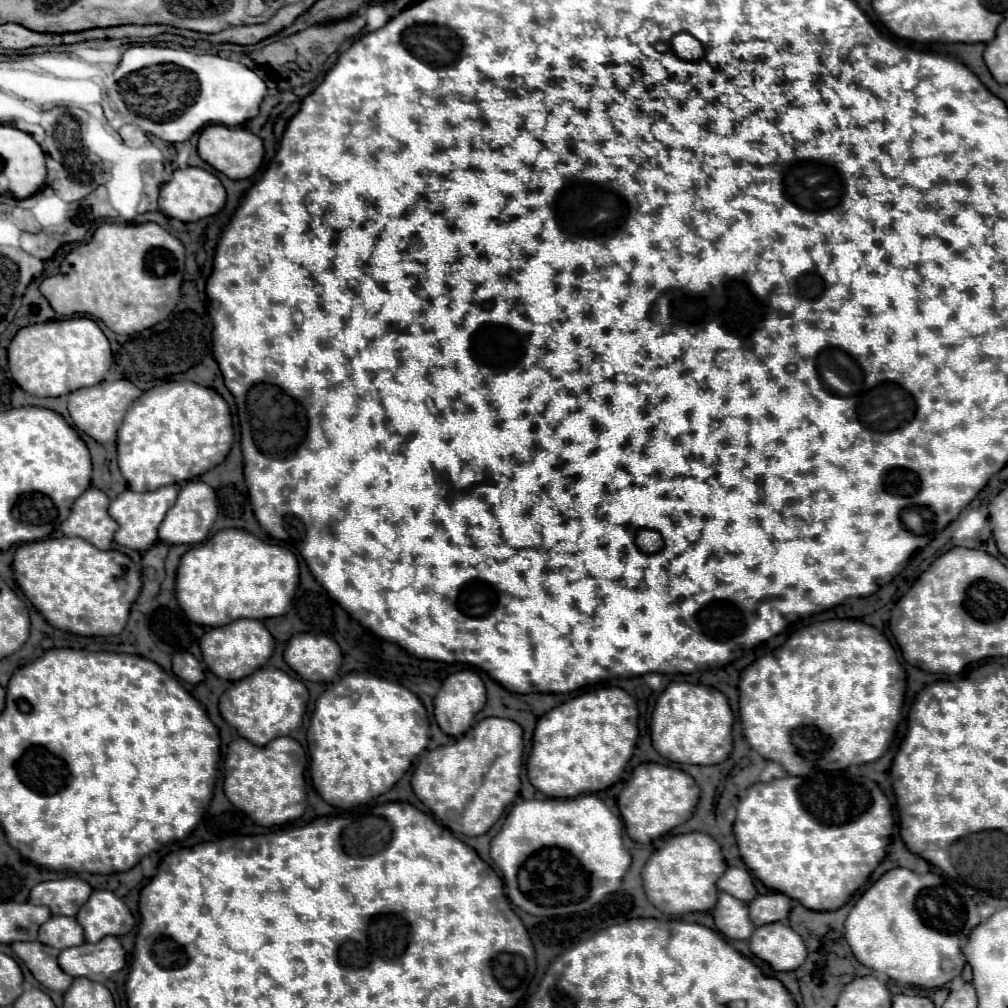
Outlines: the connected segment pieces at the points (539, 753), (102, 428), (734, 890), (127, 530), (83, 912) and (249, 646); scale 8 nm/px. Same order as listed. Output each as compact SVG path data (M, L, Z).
M601 687L573 697L559 707L545 713L535 727L533 747L527 757L527 777L535 789L547 797L577 797L583 793L597 793L621 779L627 761L633 755L637 741L637 705L633 697L619 687Z
M103 381L99 385L87 387L87 389L77 389L69 393L69 415L75 423L77 429L85 431L89 437L93 437L99 443L113 443L117 437L117 429L125 417L125 411L129 405L141 395L141 389L137 389L131 381Z
M729 867L717 881L719 891L725 891L745 903L753 901L753 897L757 897L757 891L753 887L753 879L749 875L747 869L739 869L739 867Z
M167 485L157 491L149 491L149 493L137 493L131 489L125 489L123 493L119 493L109 503L109 515L119 523L119 529L115 531L115 543L135 549L135 551L147 551L151 545L155 545L157 529L167 513L167 509L177 499L177 493L179 493L179 489L175 485Z
M93 891L75 919L83 927L87 943L97 943L107 935L121 937L129 933L135 923L127 905L111 891Z
M237 619L225 627L209 629L201 637L199 647L201 647L203 661L211 673L215 673L217 677L221 677L225 681L239 681L269 661L269 657L273 653L273 637L267 631L267 627L263 625L263 621Z

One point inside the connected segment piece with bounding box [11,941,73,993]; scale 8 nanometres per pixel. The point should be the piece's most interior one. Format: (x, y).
(41, 960)

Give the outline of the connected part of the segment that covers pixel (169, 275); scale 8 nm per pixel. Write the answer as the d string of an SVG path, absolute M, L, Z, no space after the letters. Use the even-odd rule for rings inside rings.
M103 223L89 243L75 247L63 259L57 275L43 279L41 293L53 311L63 317L87 313L101 319L113 333L133 335L161 323L175 309L183 265L183 243L157 223Z

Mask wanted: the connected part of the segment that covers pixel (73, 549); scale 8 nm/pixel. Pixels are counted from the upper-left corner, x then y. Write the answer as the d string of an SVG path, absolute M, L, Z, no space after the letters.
M79 537L21 545L15 551L13 571L21 591L49 625L81 637L119 635L141 591L139 567L125 553L101 551Z

